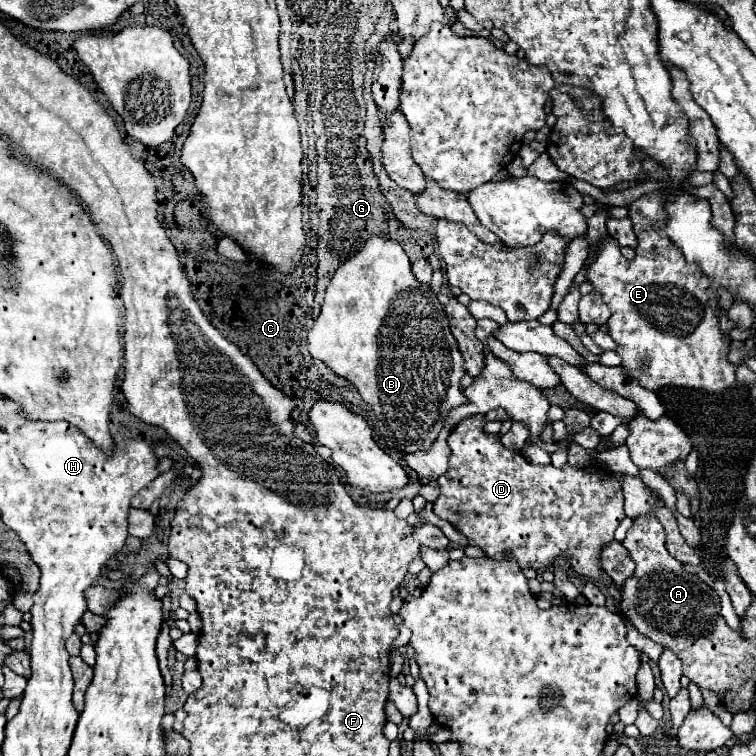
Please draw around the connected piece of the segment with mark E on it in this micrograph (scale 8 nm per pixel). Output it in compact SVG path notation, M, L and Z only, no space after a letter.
M644 194L640 196L638 200L634 200L630 204L630 220L634 224L634 232L638 236L638 246L636 246L636 256L634 260L626 260L622 254L620 254L620 246L614 238L598 238L598 214L594 214L592 218L588 218L588 232L586 232L586 240L590 242L590 250L596 250L596 260L586 268L586 280L592 284L594 292L602 294L602 300L604 304L610 308L612 316L608 320L608 334L614 338L614 342L618 344L616 348L616 354L622 358L622 368L626 370L628 378L638 382L640 386L644 386L646 390L660 390L664 386L678 386L678 388L696 388L696 390L704 390L704 392L714 392L714 394L720 394L724 390L730 390L734 384L736 384L736 366L728 362L728 330L734 326L724 312L718 312L718 294L712 294L712 288L708 286L708 278L704 278L704 274L700 274L700 270L696 270L696 266L692 264L686 264L686 260L682 258L680 250L676 250L676 246L660 236L654 228L654 222L664 222L664 208L660 206L660 198L656 198L656 194Z

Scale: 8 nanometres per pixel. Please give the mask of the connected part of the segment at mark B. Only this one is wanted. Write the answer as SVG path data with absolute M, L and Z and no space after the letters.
M372 236L358 254L338 266L326 290L322 312L308 332L308 350L358 388L364 402L372 406L380 432L386 434L384 446L392 450L428 450L444 428L448 412L466 402L460 388L460 380L466 374L464 358L450 332L444 306L430 286L414 278L406 252L394 240Z

